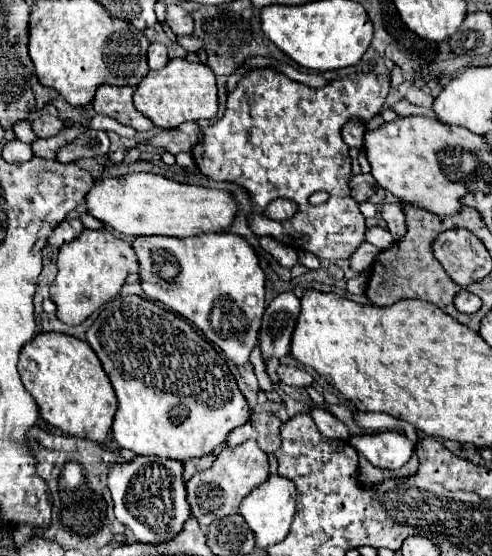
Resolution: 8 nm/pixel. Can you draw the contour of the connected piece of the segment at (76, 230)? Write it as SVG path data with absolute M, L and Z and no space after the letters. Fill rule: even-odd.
M64 220L62 224L58 224L50 238L48 238L48 244L52 246L62 246L62 244L68 244L72 242L76 236L80 236L84 230L84 224L80 220Z

